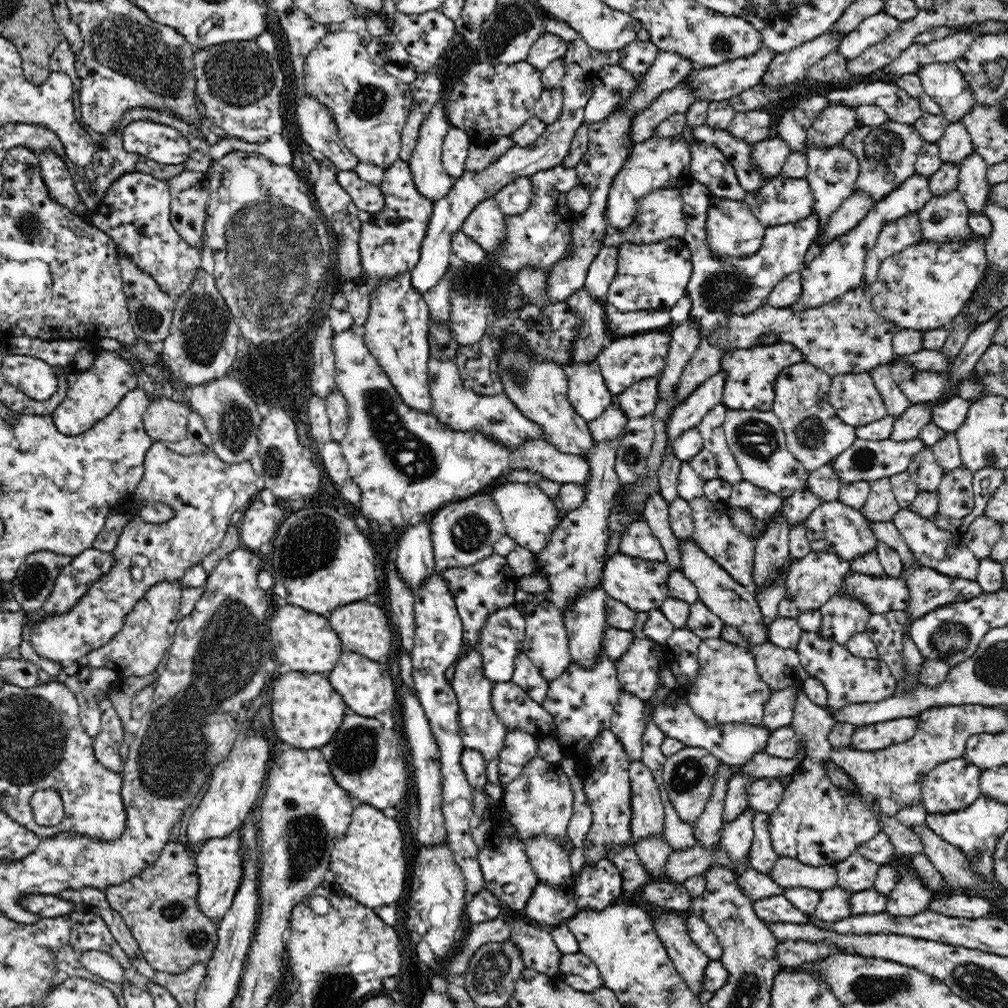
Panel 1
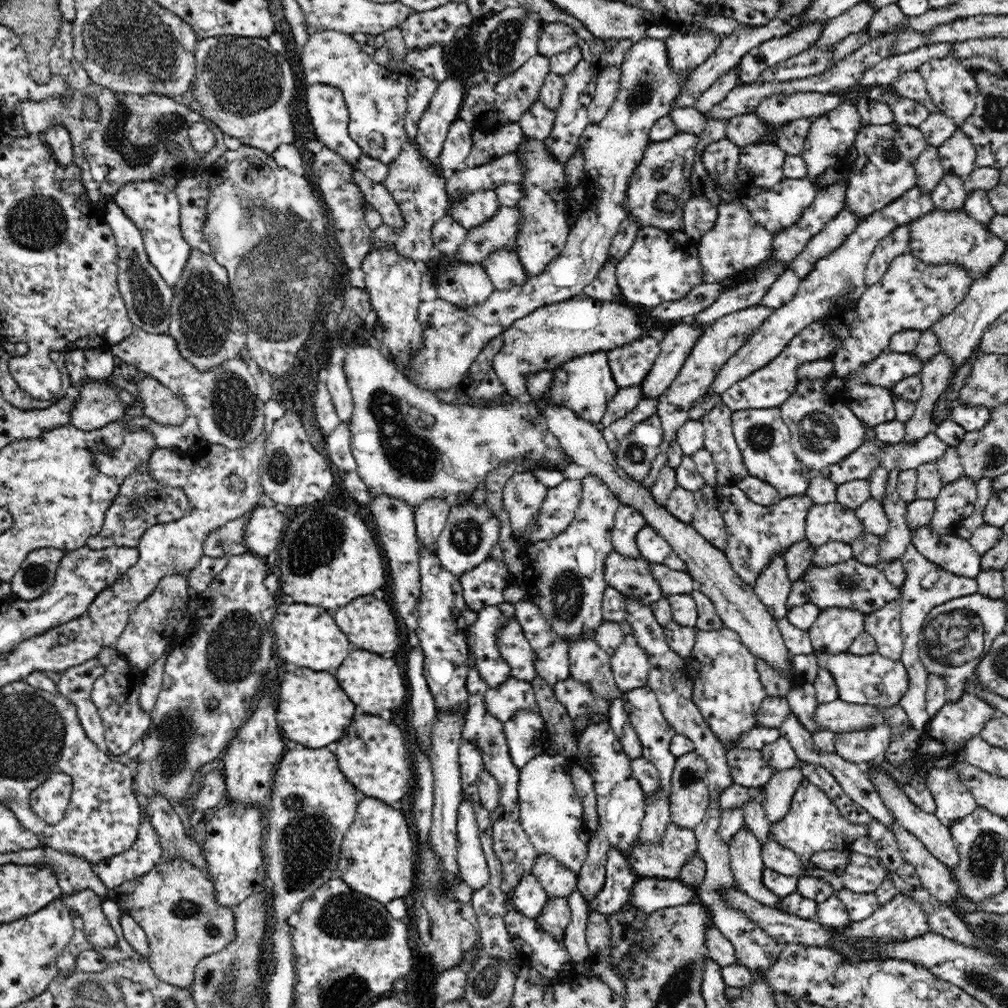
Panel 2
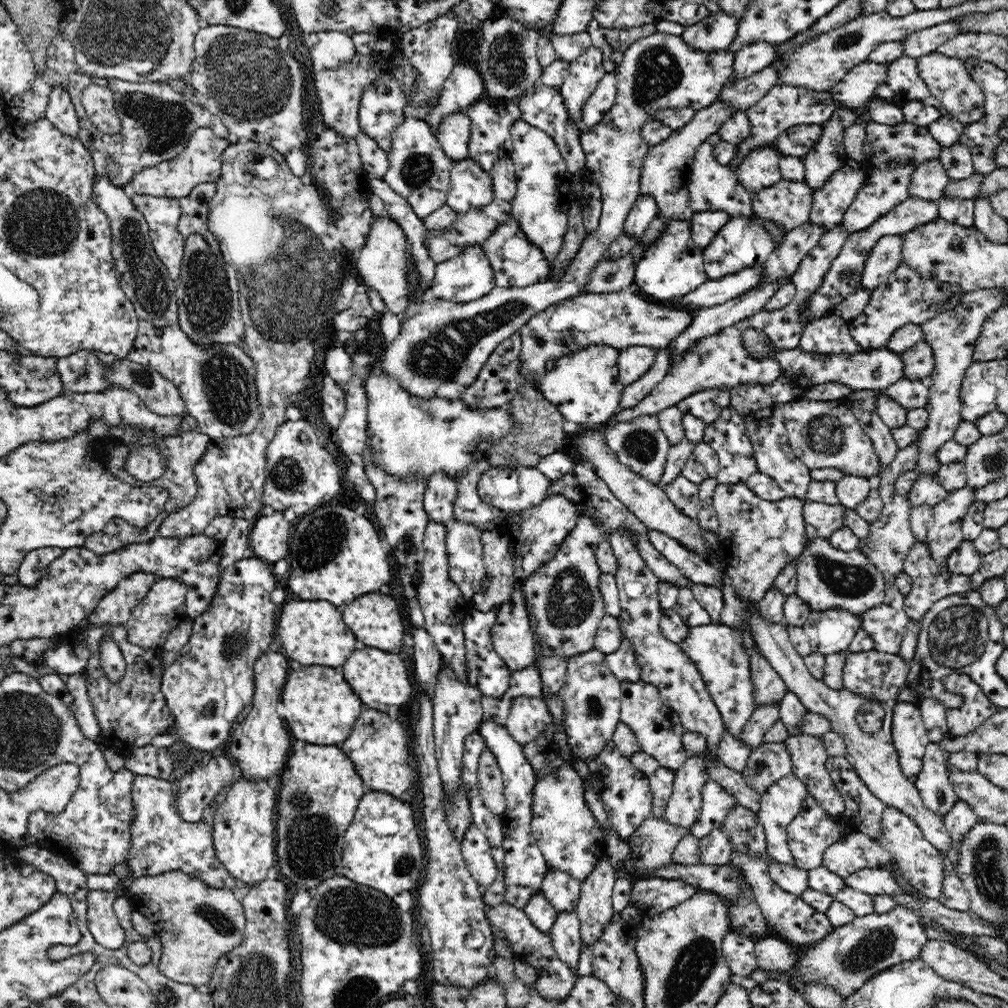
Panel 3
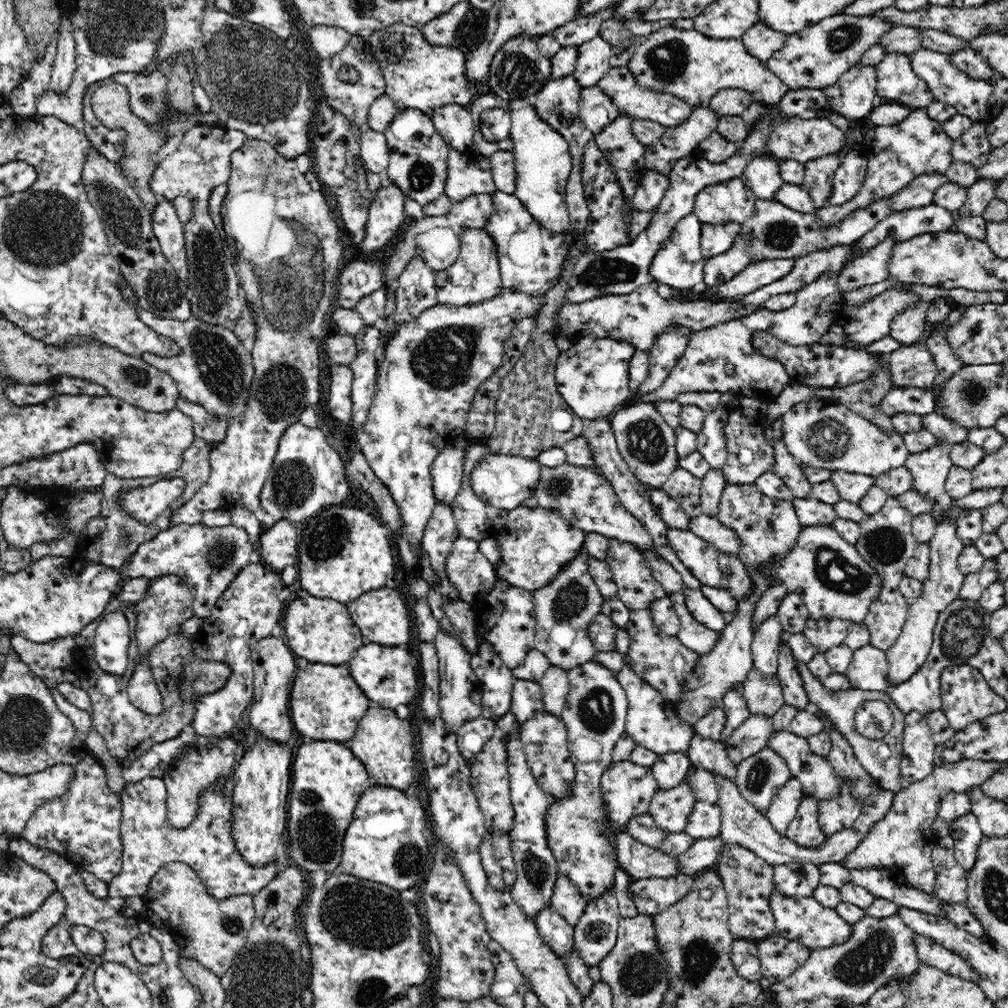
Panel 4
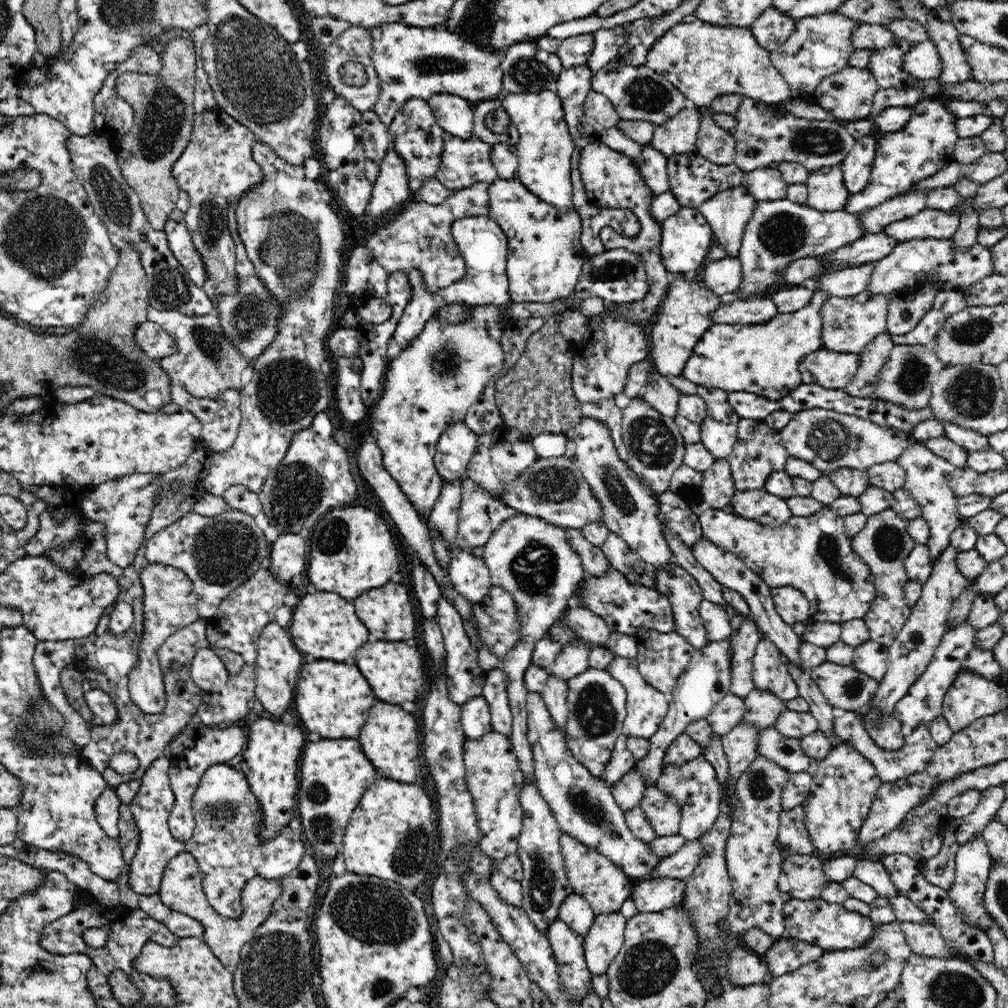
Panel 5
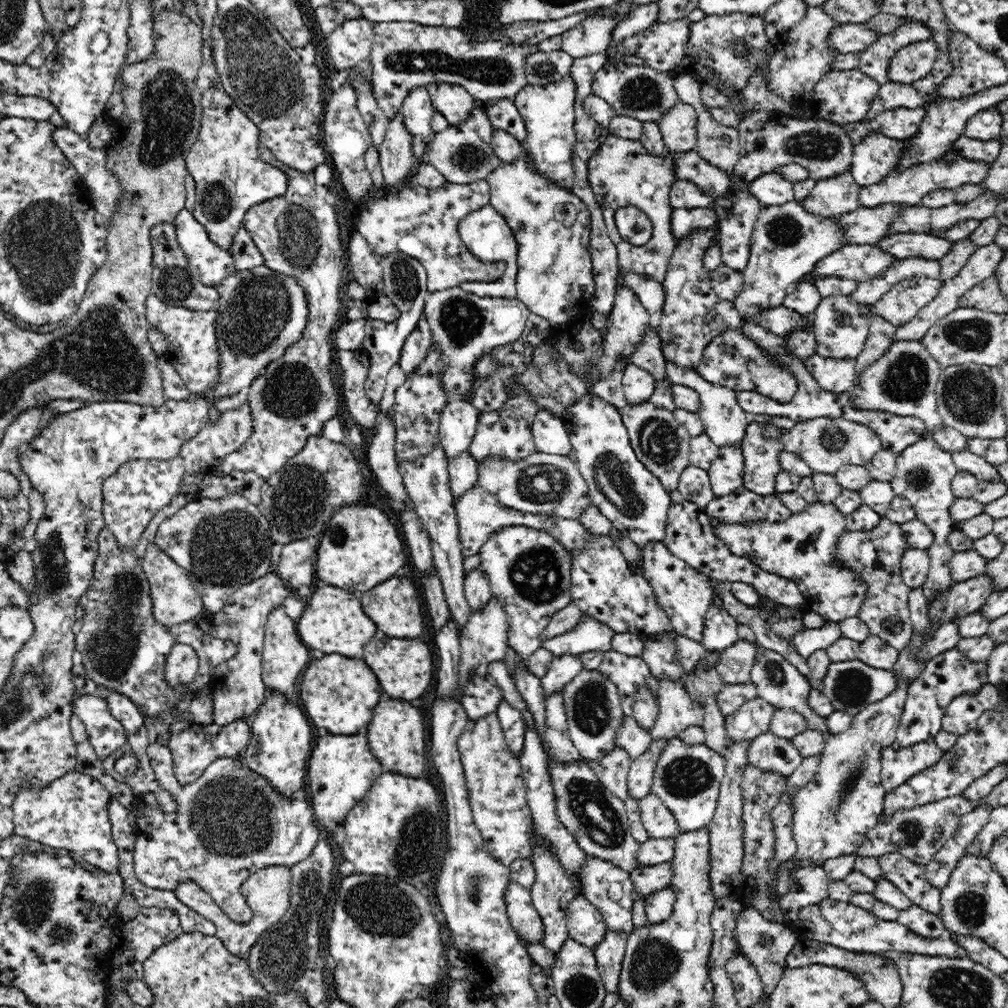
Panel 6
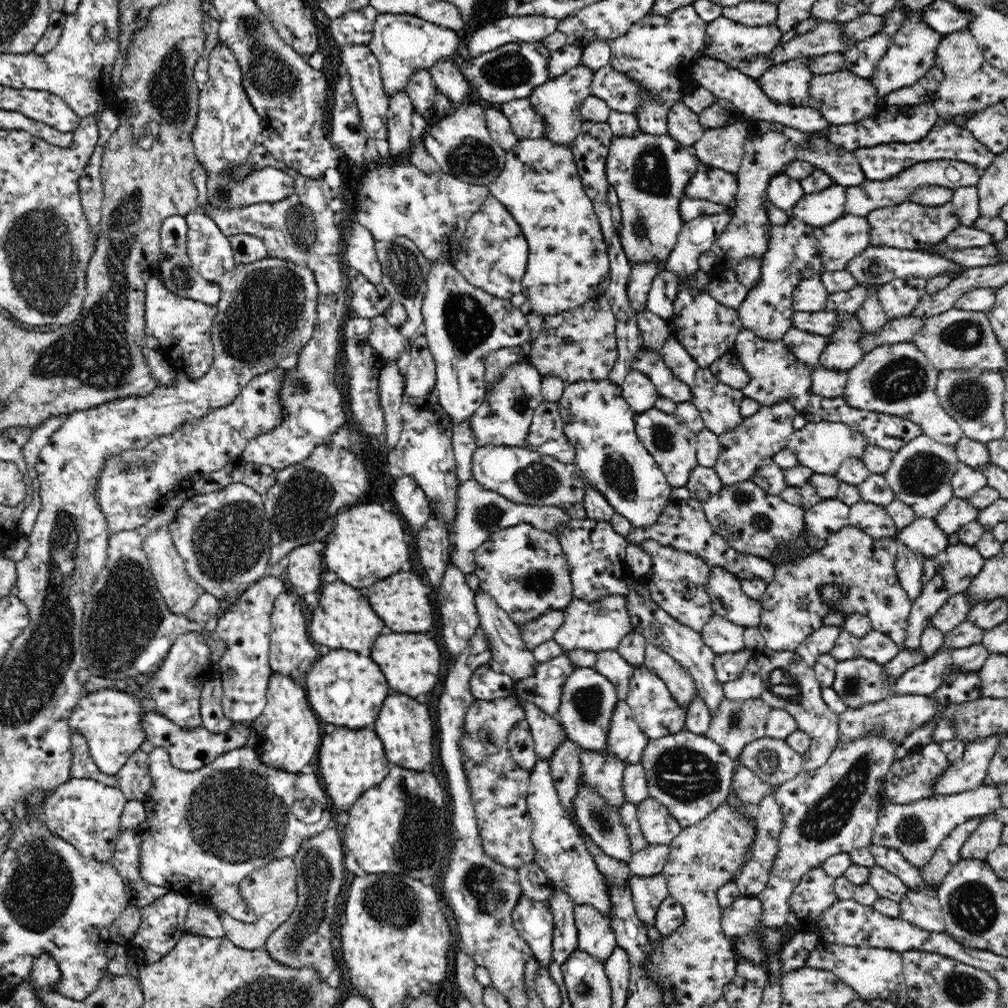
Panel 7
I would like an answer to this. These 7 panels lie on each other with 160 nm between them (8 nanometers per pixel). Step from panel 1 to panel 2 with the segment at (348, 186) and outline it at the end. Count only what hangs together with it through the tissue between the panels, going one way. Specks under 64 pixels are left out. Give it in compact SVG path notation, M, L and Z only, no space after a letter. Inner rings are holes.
M358 169L353 172L353 179L364 195L367 204L381 214L383 228L393 229L394 231L402 230L405 222L400 207L391 192L388 192L388 189L384 188L382 183L375 183Z

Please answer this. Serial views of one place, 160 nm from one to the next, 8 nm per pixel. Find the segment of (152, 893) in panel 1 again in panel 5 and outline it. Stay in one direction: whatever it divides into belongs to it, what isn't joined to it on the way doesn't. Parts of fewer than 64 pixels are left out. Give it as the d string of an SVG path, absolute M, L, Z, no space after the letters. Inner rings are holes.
M180 853L167 862L158 895L168 908L180 911L202 924L204 934L200 938L204 940L208 947L212 948L212 953L216 955L216 959L230 973L233 973L241 962L242 947L253 940L256 929L264 924L264 919L269 915L272 905L280 896L280 893L279 879L267 880L266 878L254 876L244 884L242 889L240 918L229 919L228 917L222 917L209 905L209 901L205 896L197 860L189 853Z

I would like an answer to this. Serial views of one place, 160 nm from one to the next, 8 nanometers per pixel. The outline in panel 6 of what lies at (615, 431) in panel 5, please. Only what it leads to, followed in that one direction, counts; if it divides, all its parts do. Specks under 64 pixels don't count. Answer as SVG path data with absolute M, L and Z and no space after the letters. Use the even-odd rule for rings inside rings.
M622 356L620 360L616 360L614 370L608 374L608 378L596 382L590 388L590 393L599 396L604 402L611 404L614 408L618 408L621 413L629 404L624 396L622 377L624 369L630 363L630 356Z

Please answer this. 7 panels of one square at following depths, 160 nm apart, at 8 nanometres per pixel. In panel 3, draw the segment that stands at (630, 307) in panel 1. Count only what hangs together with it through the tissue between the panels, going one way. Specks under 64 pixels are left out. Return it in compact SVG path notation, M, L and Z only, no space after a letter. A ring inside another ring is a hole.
M670 221L661 235L650 244L635 264L633 283L639 288L640 294L658 302L674 302L696 290L709 278L705 273L703 250L696 248L690 237L690 221Z

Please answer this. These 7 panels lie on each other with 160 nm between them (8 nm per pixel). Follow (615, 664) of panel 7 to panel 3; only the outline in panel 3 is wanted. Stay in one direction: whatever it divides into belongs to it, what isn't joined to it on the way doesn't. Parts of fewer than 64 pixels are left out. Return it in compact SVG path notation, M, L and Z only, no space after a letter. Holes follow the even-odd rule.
M642 680L638 682L620 682L620 684L623 692L620 720L634 732L640 750L654 757L660 763L660 766L666 766L670 770L681 767L684 761L693 753L683 749L682 734L686 731L682 727L678 713L664 704L658 687L653 684L648 684Z

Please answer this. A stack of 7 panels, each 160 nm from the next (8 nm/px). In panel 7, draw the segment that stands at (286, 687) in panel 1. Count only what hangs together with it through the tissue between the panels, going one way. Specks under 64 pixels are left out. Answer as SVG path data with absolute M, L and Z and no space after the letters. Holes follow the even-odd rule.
M331 649L324 656L320 656L320 662L316 662L308 672L305 678L305 689L308 702L311 709L316 713L323 725L336 724L336 727L342 726L352 729L362 729L364 724L374 722L374 718L378 716L384 698L388 696L388 682L384 678L384 674L380 672L380 668L376 666L376 662L368 656L362 656L358 652L348 652L344 649Z

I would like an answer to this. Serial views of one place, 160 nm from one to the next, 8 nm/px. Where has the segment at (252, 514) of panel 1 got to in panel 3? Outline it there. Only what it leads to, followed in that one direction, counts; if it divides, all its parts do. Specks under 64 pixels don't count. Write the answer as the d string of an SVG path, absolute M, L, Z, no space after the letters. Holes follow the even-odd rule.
M275 511L270 516L260 515L253 524L249 544L256 557L269 564L288 557L288 539L294 523L287 522L282 513Z

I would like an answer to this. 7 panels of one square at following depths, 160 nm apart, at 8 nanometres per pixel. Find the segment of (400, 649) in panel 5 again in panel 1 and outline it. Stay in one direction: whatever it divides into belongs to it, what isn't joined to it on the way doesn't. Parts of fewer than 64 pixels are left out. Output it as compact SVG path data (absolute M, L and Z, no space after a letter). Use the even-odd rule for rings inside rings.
M344 650L339 656L336 666L327 676L334 690L344 699L349 712L370 718L380 712L393 710L399 692L396 692L394 680L388 670L387 663L381 664L361 654Z

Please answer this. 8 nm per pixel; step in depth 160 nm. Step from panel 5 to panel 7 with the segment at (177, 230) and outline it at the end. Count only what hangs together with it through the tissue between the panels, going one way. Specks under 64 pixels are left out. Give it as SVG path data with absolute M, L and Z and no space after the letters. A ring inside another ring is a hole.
M197 210L185 216L187 222L187 255L192 268L207 281L220 282L224 272L236 262L230 238L224 236L216 222Z

